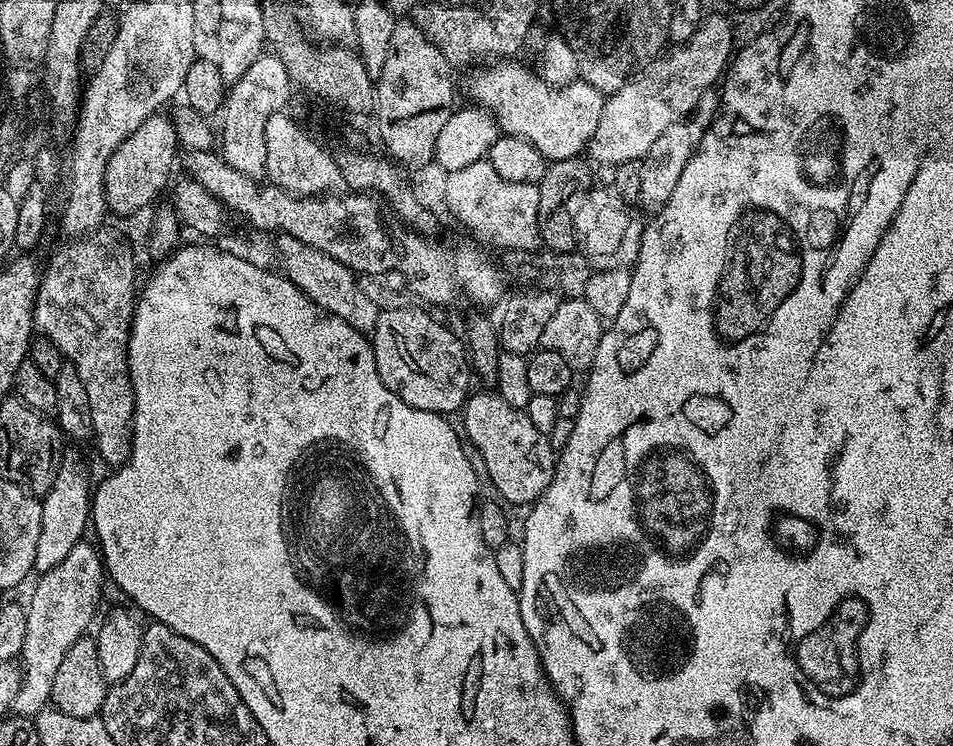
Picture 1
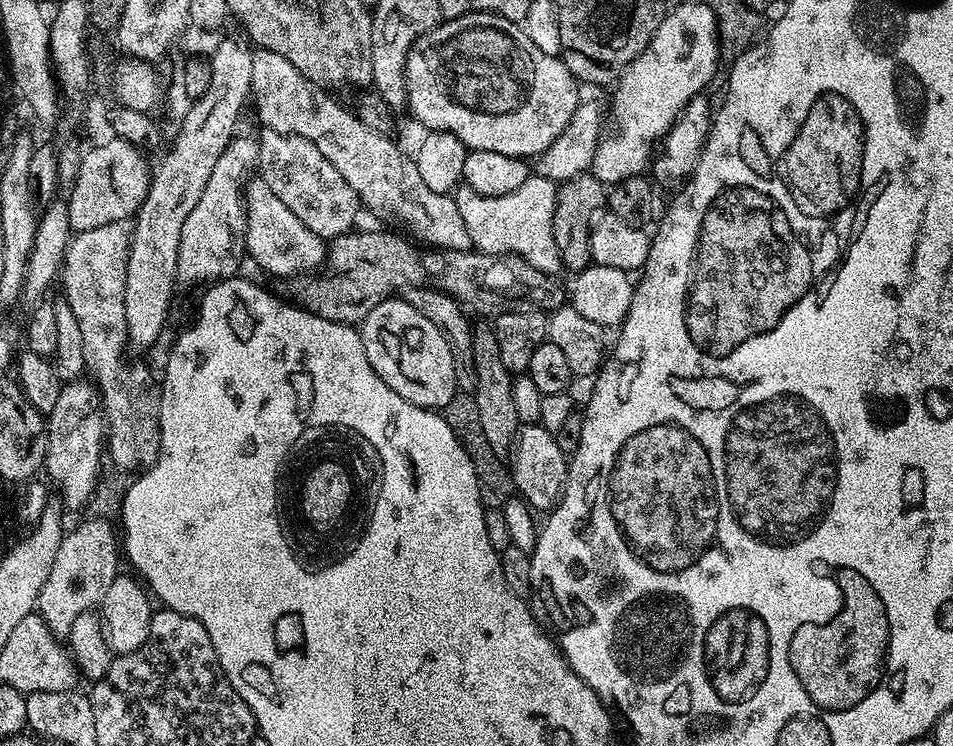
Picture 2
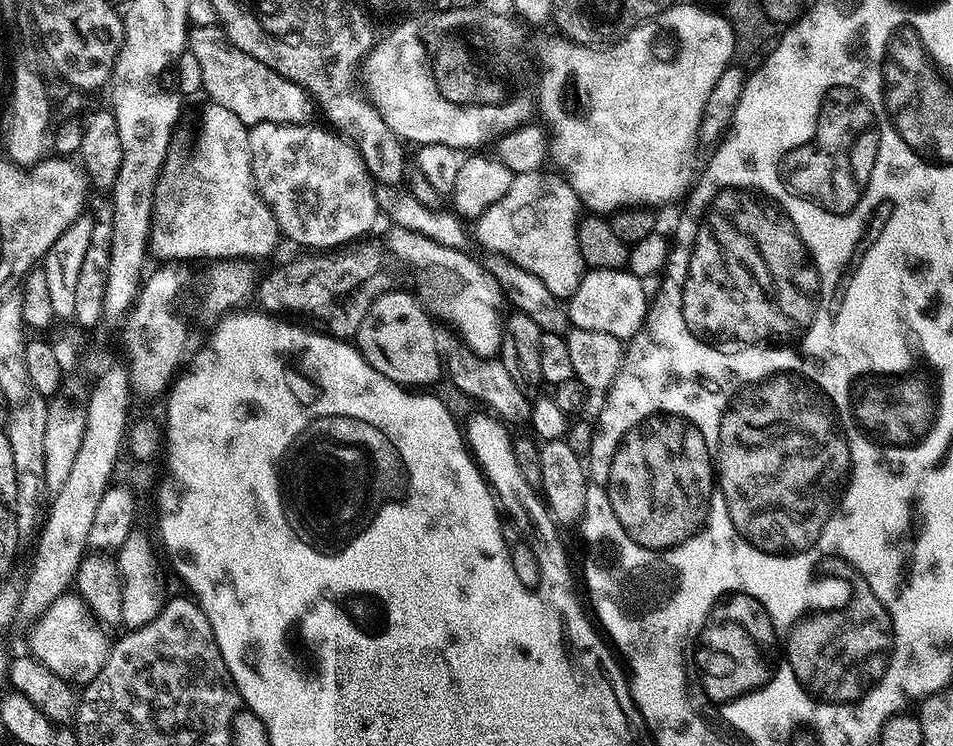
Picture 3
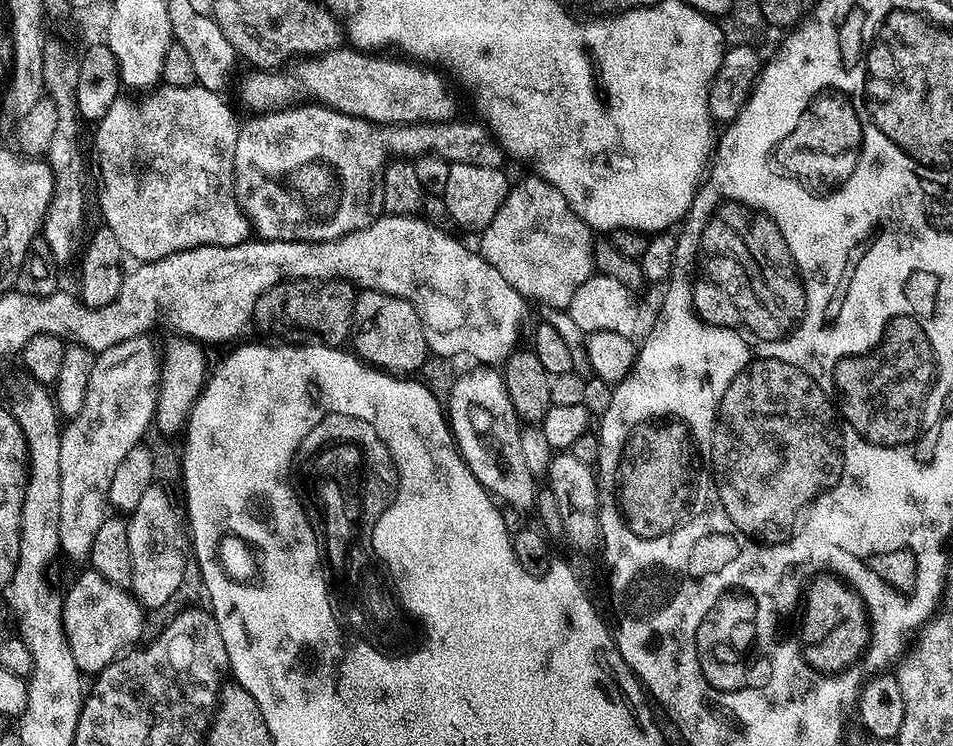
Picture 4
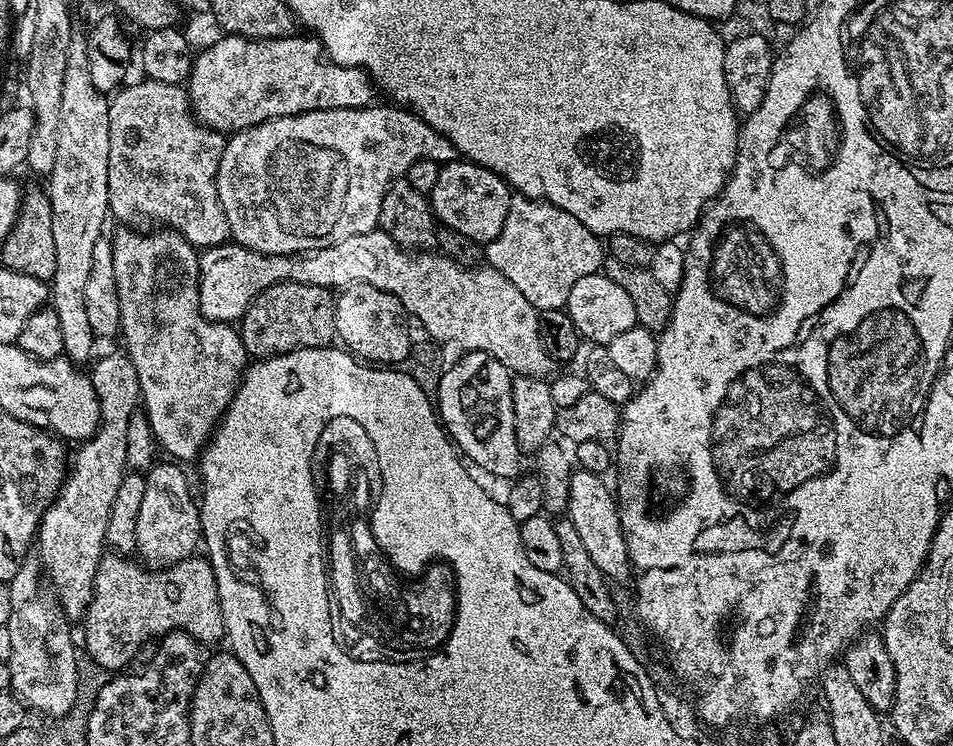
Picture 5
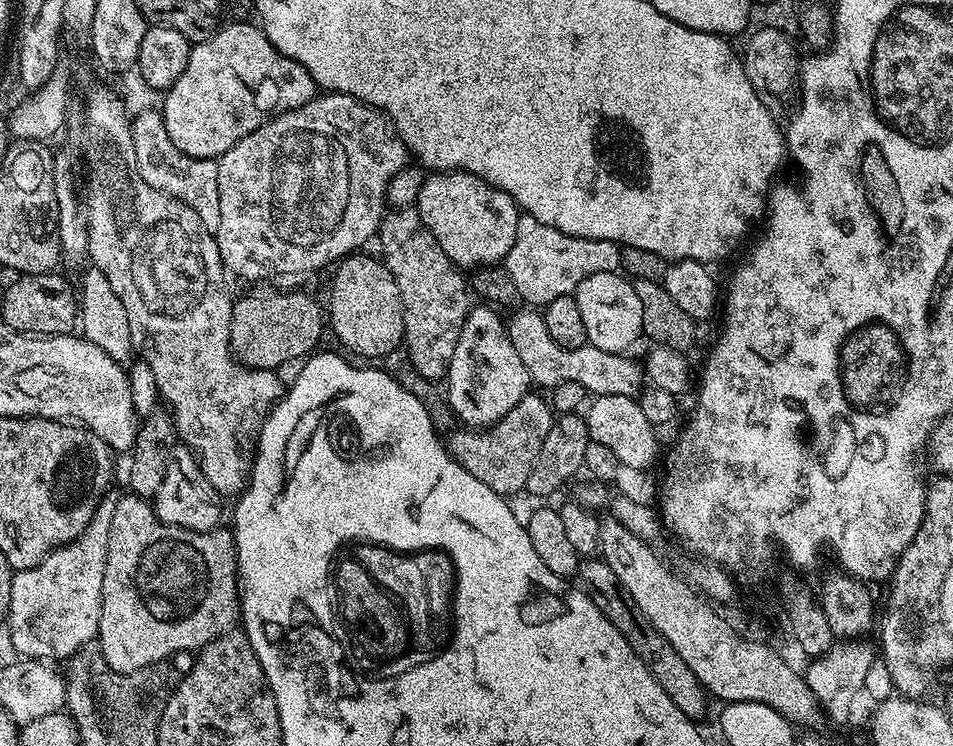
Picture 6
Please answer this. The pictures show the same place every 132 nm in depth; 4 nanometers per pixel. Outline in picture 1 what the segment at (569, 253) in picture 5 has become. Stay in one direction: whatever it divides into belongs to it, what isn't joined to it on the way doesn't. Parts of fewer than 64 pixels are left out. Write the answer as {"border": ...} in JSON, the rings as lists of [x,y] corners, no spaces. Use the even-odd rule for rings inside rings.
{"border":[[[485,158],[478,162],[470,162],[470,166],[462,166],[462,170],[454,170],[443,177],[444,204],[452,211],[452,216],[481,245],[493,244],[499,250],[514,252],[535,252],[541,247],[540,227],[538,226],[539,184],[523,184],[522,182],[506,182],[495,173],[490,162]]]}

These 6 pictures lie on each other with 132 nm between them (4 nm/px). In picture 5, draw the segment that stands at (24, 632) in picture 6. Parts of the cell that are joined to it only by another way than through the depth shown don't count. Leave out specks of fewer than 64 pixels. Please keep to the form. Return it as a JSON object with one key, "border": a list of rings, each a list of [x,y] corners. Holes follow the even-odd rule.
{"border":[[[127,355],[104,356],[98,360],[91,365],[90,377],[100,403],[100,426],[77,447],[80,449],[76,453],[71,453],[70,471],[64,477],[64,485],[44,511],[38,529],[38,559],[43,575],[72,622],[83,617],[92,601],[98,562],[106,552],[104,539],[106,522],[110,522],[110,506],[114,506],[114,494],[118,494],[118,486],[122,486],[128,468],[128,420],[141,403],[138,374]]]}

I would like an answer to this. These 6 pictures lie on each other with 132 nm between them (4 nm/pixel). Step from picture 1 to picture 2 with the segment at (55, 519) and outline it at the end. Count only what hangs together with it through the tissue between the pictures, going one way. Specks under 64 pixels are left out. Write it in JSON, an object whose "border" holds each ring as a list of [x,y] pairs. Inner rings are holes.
{"border":[[[65,383],[54,410],[46,414],[48,452],[44,456],[44,468],[48,472],[47,479],[53,485],[57,484],[60,490],[58,499],[69,513],[78,511],[91,498],[96,479],[100,476],[100,456],[102,460],[106,452],[106,425],[100,389],[95,383],[84,383]]]}

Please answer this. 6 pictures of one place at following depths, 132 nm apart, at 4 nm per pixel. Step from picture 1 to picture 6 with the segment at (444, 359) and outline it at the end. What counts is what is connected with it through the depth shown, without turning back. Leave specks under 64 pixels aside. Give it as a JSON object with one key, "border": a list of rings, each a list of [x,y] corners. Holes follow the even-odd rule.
{"border":[[[348,256],[337,266],[332,276],[332,297],[328,304],[326,300],[326,312],[330,317],[330,332],[350,351],[382,358],[401,347],[404,339],[402,298],[390,270],[373,256]]]}

